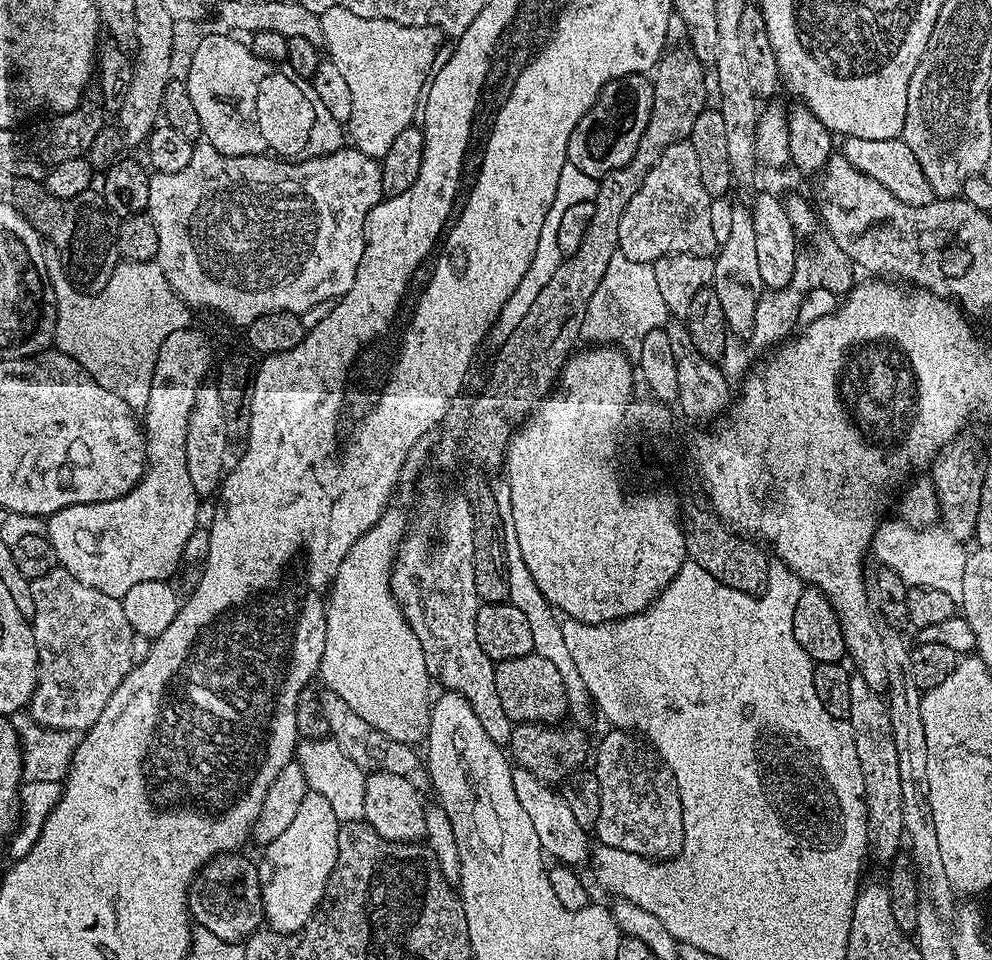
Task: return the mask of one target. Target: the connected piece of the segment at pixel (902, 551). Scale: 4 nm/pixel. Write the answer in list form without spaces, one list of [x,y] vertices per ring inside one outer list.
[[[885,519],[877,523],[872,534],[871,555],[884,556],[883,563],[910,586],[930,586],[930,590],[942,590],[950,598],[962,598],[962,574],[966,574],[966,558],[969,549],[954,534],[942,526],[911,528],[899,519]]]

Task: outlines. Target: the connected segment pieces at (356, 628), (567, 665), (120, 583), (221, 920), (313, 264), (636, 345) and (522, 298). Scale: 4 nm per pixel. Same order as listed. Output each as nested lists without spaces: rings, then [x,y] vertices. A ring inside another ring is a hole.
[[[389,506],[382,514],[382,518],[378,518],[378,522],[374,526],[370,526],[370,530],[366,534],[362,534],[362,538],[358,542],[354,542],[354,546],[350,550],[350,554],[346,554],[346,558],[342,562],[342,566],[338,566],[338,574],[332,580],[332,586],[328,593],[328,613],[326,614],[326,650],[322,654],[322,662],[318,673],[319,679],[324,679],[324,686],[327,691],[338,694],[338,698],[342,698],[342,702],[346,702],[346,706],[350,706],[350,710],[354,710],[354,714],[358,714],[358,718],[366,718],[366,722],[370,722],[370,726],[374,726],[374,730],[382,730],[382,734],[386,734],[390,738],[394,738],[403,744],[419,745],[427,737],[428,734],[428,714],[430,711],[430,696],[428,700],[428,684],[430,685],[430,677],[426,670],[426,658],[422,646],[418,642],[418,638],[414,634],[414,630],[406,622],[406,618],[402,614],[400,605],[397,604],[394,594],[392,593],[392,564],[396,560],[396,550],[399,544],[404,541],[406,533],[409,531],[408,516],[402,509],[397,506]]]
[[[496,478],[492,480],[491,490],[494,493],[494,498],[497,499],[498,514],[503,515],[503,526],[505,527],[507,577],[510,583],[508,602],[517,606],[518,610],[526,616],[526,622],[531,627],[530,635],[534,637],[533,653],[546,658],[546,662],[554,662],[554,666],[558,669],[558,674],[562,674],[562,686],[566,686],[566,698],[570,705],[571,719],[576,719],[573,721],[577,725],[588,726],[592,716],[594,717],[592,696],[586,690],[586,682],[582,682],[582,677],[578,674],[574,658],[571,657],[570,650],[566,647],[566,638],[562,638],[561,623],[555,609],[552,608],[549,601],[538,590],[526,567],[526,562],[523,561],[522,548],[518,543],[518,534],[515,533],[513,511],[511,509],[510,484],[506,478],[500,478],[500,480]]]
[[[195,326],[174,330],[174,334],[162,342],[162,350],[158,350],[150,382],[150,402],[146,402],[142,410],[142,427],[148,441],[148,462],[144,475],[122,498],[97,504],[66,506],[47,517],[46,535],[58,554],[59,567],[74,574],[78,582],[86,582],[86,586],[94,586],[94,590],[102,590],[102,594],[121,598],[138,582],[173,579],[176,567],[181,566],[184,559],[183,548],[198,526],[199,520],[196,519],[200,516],[202,504],[201,496],[190,483],[190,473],[186,471],[186,430],[190,410],[194,410],[194,394],[209,379],[213,368],[212,344]]]
[[[226,852],[216,856],[195,876],[188,891],[189,917],[226,942],[243,942],[261,931],[265,923],[257,861],[240,855],[244,854]]]
[[[200,142],[193,147],[192,157],[190,158],[190,166],[186,166],[186,170],[178,170],[178,174],[162,174],[161,172],[152,172],[148,177],[150,182],[150,198],[146,214],[154,222],[154,230],[158,234],[158,250],[156,251],[155,263],[159,264],[162,274],[166,274],[166,282],[170,282],[170,286],[175,290],[176,295],[188,305],[189,309],[205,308],[208,312],[217,312],[220,316],[225,316],[232,324],[241,324],[247,326],[254,322],[254,318],[258,318],[262,314],[270,314],[271,312],[294,312],[297,314],[305,314],[311,308],[316,308],[319,304],[327,305],[329,302],[335,301],[337,298],[344,296],[346,290],[350,290],[350,286],[354,286],[354,274],[358,274],[358,262],[362,262],[362,250],[364,249],[364,223],[370,214],[370,210],[375,204],[379,204],[385,199],[382,190],[382,170],[380,169],[380,160],[374,156],[367,156],[354,146],[345,146],[339,148],[337,152],[331,152],[325,156],[315,156],[309,160],[291,160],[288,158],[277,158],[272,154],[263,156],[227,156],[218,150],[214,150],[214,146],[210,146],[207,142]]]
[[[618,254],[610,258],[606,274],[602,274],[590,298],[582,336],[585,341],[588,339],[588,342],[595,342],[600,346],[615,346],[625,356],[632,358],[639,353],[642,338],[646,338],[650,330],[664,328],[669,320],[670,313],[666,302],[662,302],[652,265],[634,262]]]
[[[570,163],[562,166],[562,174],[558,177],[558,190],[554,194],[554,202],[551,210],[548,211],[546,222],[542,226],[542,238],[538,238],[538,250],[534,250],[530,270],[526,270],[526,274],[522,274],[522,282],[518,282],[518,290],[514,290],[514,294],[510,294],[510,302],[506,302],[506,306],[502,306],[498,318],[492,323],[491,330],[488,331],[486,348],[489,348],[489,353],[495,354],[502,346],[502,342],[506,342],[506,338],[510,338],[510,334],[514,334],[514,330],[518,330],[519,324],[522,323],[522,317],[530,311],[531,304],[537,300],[538,294],[546,286],[546,282],[550,282],[554,270],[558,270],[558,266],[562,262],[558,250],[558,222],[562,222],[562,214],[566,214],[566,210],[570,210],[570,206],[574,206],[578,202],[595,200],[599,185],[597,177],[582,174],[582,170],[578,170],[578,166]]]

